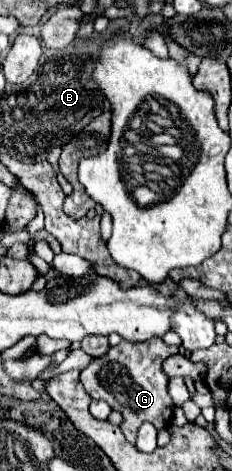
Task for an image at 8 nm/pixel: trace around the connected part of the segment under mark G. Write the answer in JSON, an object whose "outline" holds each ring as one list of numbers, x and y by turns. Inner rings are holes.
{"outline":[[159,337,145,343,121,341,119,345,111,347,105,357,93,359,89,367,81,371,81,383,93,399,107,401,123,415,125,421,133,421,133,431,137,431,139,421,153,421,157,429,163,429,163,421,171,421,173,417,173,401,167,393,169,379,163,371,163,361,177,351,179,347,165,345],[127,373,133,381,127,381]]}

